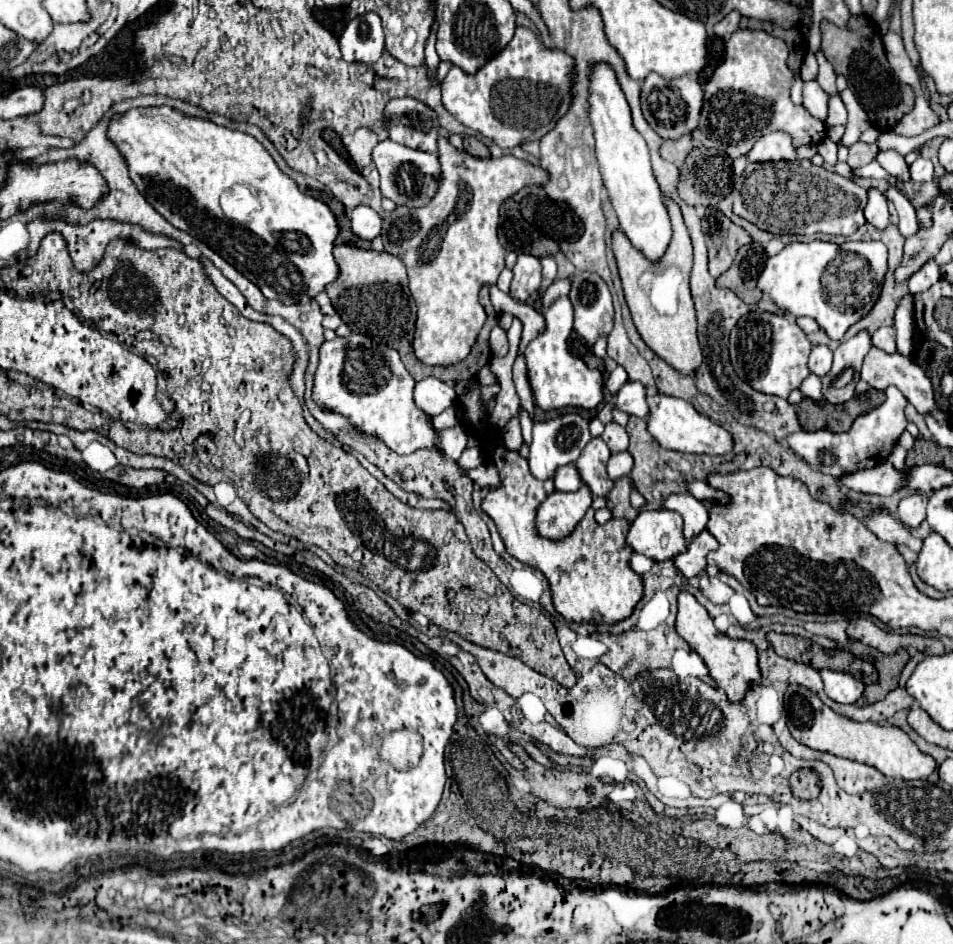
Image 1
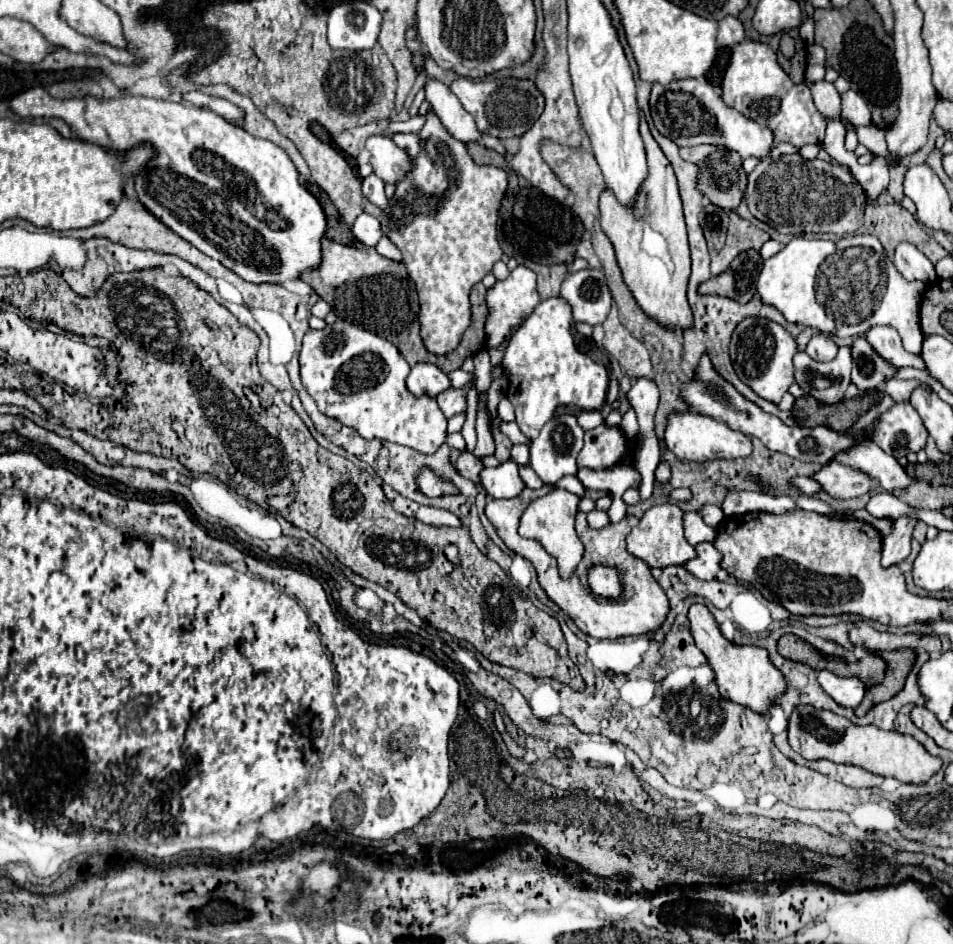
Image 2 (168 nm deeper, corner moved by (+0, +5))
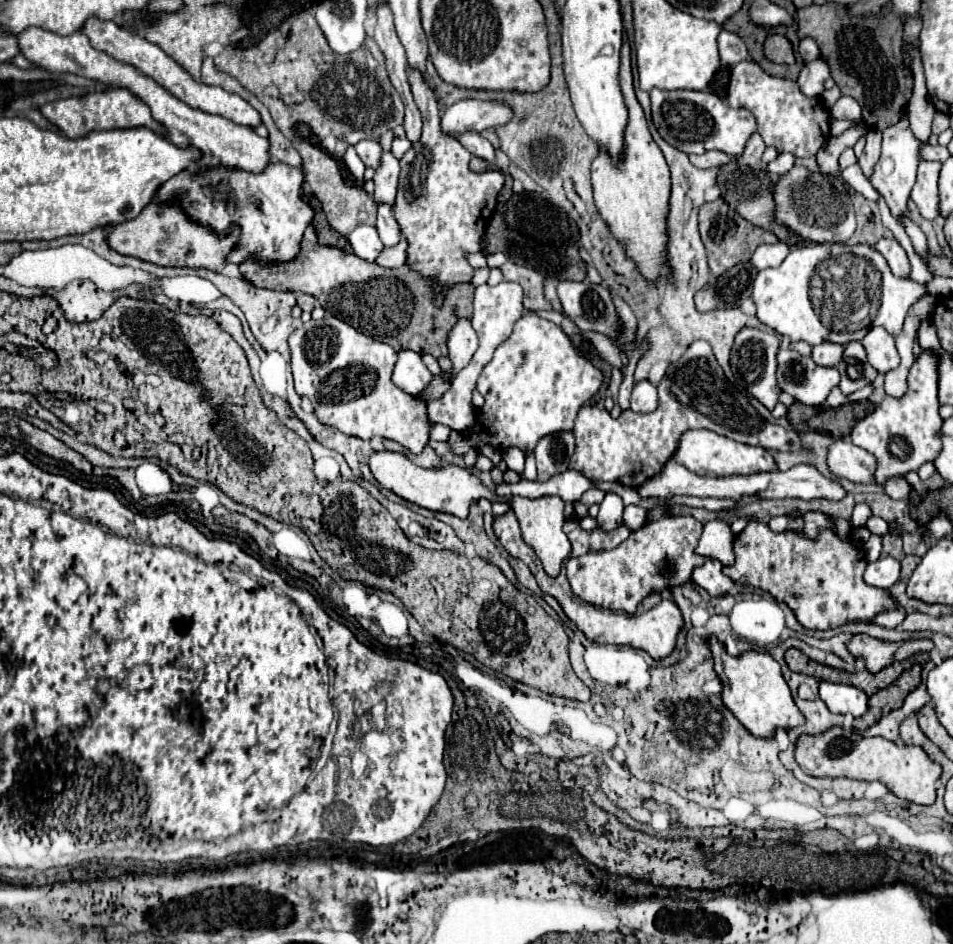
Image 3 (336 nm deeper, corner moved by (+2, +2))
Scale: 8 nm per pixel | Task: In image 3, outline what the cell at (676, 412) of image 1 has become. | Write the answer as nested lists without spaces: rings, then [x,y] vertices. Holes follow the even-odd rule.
[[[706,428],[682,432],[678,440],[678,448],[674,452],[674,460],[682,464],[686,470],[700,474],[700,476],[734,476],[734,474],[754,474],[754,472],[774,470],[772,456],[762,446],[740,444],[736,440],[730,440]]]

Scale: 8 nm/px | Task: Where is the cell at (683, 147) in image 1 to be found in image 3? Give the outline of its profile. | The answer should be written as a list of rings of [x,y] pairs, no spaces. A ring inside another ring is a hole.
[[[708,150],[704,154],[690,154],[690,162],[696,168],[712,168],[712,166],[722,166],[726,162],[730,162],[730,156],[720,152],[720,150]]]

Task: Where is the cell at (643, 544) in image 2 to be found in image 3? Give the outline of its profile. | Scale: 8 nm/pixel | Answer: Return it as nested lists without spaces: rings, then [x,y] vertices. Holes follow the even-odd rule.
[[[664,516],[634,530],[628,540],[614,550],[568,558],[566,574],[572,592],[598,608],[624,610],[632,614],[646,594],[690,580],[692,570],[704,562],[702,556],[694,554],[702,528],[702,522],[694,520],[692,516]]]

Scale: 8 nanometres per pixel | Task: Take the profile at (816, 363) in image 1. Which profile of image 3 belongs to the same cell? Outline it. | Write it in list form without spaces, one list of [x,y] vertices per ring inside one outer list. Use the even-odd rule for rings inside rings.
[[[822,342],[812,348],[812,360],[820,366],[836,366],[842,360],[844,348],[834,342]]]

